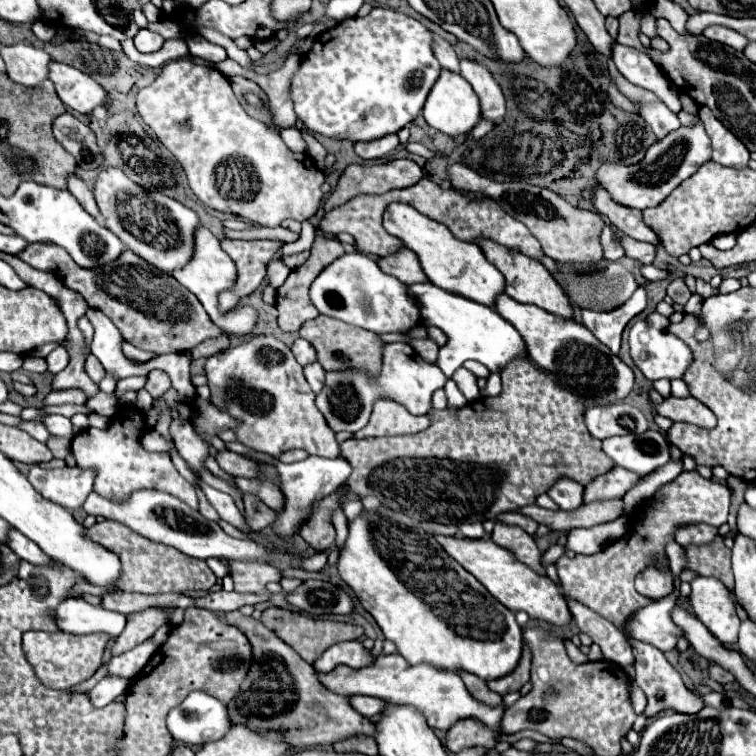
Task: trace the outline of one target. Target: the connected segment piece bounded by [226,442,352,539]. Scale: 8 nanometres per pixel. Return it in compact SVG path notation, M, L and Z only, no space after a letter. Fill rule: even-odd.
M238 442L226 443L226 447L228 450L238 454L254 456L258 460L274 465L276 469L278 469L280 479L282 479L282 485L280 485L280 487L282 487L282 491L284 491L284 495L286 495L286 507L284 507L284 511L278 515L274 531L276 531L278 535L286 537L286 539L288 539L292 533L298 531L298 527L300 527L300 523L302 523L304 519L308 519L308 515L310 515L310 507L312 507L312 501L330 495L330 493L334 491L334 487L342 485L342 483L350 477L350 471L352 471L350 463L346 463L346 459L342 459L340 455L338 455L336 459L326 459L326 457L314 457L314 455L310 455L310 457L304 459L304 461L286 464L280 463L276 458L252 450Z

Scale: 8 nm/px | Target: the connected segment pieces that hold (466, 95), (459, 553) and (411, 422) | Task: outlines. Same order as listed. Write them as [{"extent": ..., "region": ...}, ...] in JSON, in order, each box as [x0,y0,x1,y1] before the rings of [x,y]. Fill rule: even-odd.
[{"extent":[422,69,482,137],"region":[[[442,69],[434,89],[430,91],[430,95],[424,103],[422,115],[432,129],[436,129],[444,135],[450,135],[450,137],[458,137],[458,135],[468,135],[474,129],[474,125],[478,125],[478,121],[482,119],[482,109],[480,109],[480,101],[476,97],[474,89],[470,87],[470,83],[462,75]]]},{"extent":[436,535,572,627],"region":[[[438,535],[436,539],[452,559],[456,559],[466,571],[470,571],[510,611],[526,611],[530,619],[546,621],[554,627],[564,627],[572,621],[572,613],[558,585],[548,575],[538,575],[524,563],[518,563],[512,551],[498,547],[490,539],[458,539],[444,535]]]},{"extent":[354,399,430,437],"region":[[[376,399],[372,417],[366,427],[354,433],[354,437],[376,437],[376,435],[404,435],[418,433],[430,425],[428,417],[416,417],[406,411],[394,399]]]}]

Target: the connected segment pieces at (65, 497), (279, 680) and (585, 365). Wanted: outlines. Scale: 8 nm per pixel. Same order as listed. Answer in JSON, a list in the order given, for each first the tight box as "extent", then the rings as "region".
[{"extent":[28,465,94,511],"region":[[[34,465],[28,473],[28,481],[40,495],[44,495],[44,499],[72,511],[80,509],[92,493],[94,471],[84,471],[78,467],[40,469]]]},{"extent":[216,611,376,747],"region":[[[218,611],[216,615],[222,621],[238,627],[248,637],[254,651],[252,669],[240,685],[238,695],[228,703],[232,723],[248,723],[256,729],[282,727],[286,729],[286,741],[294,743],[296,747],[336,743],[338,739],[352,735],[376,735],[376,725],[364,715],[358,715],[358,711],[354,711],[354,707],[350,707],[346,699],[326,691],[318,683],[314,667],[306,663],[294,649],[290,649],[288,643],[282,643],[282,639],[274,635],[274,631],[264,627],[254,617],[242,615],[240,611]]]},{"extent":[496,295,634,405],"region":[[[500,295],[496,299],[496,311],[524,337],[530,359],[540,369],[552,373],[572,393],[578,393],[592,405],[610,405],[628,397],[634,385],[632,369],[606,345],[598,343],[598,339],[594,339],[594,335],[582,327],[582,323],[562,319],[536,305],[516,303],[508,295]]]}]

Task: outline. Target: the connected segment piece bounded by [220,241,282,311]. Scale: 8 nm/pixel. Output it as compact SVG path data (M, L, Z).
M222 241L224 251L234 259L238 267L238 281L232 291L220 295L222 311L232 309L240 297L250 295L260 287L266 275L266 263L272 259L280 241Z

